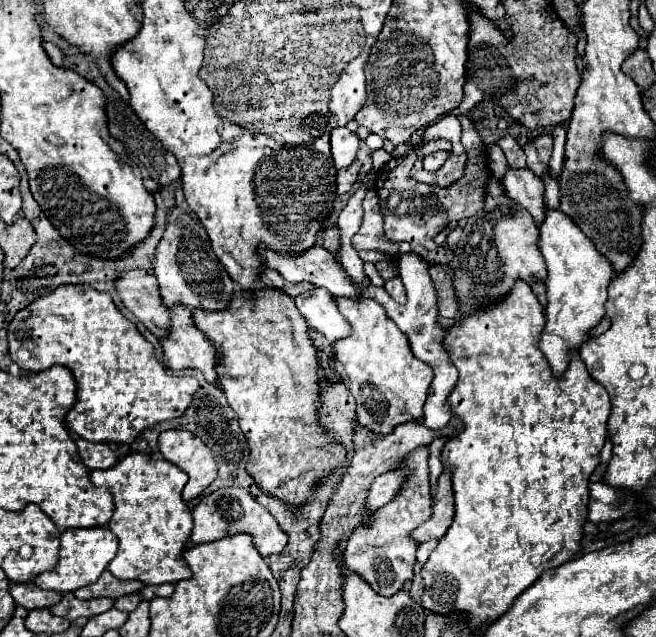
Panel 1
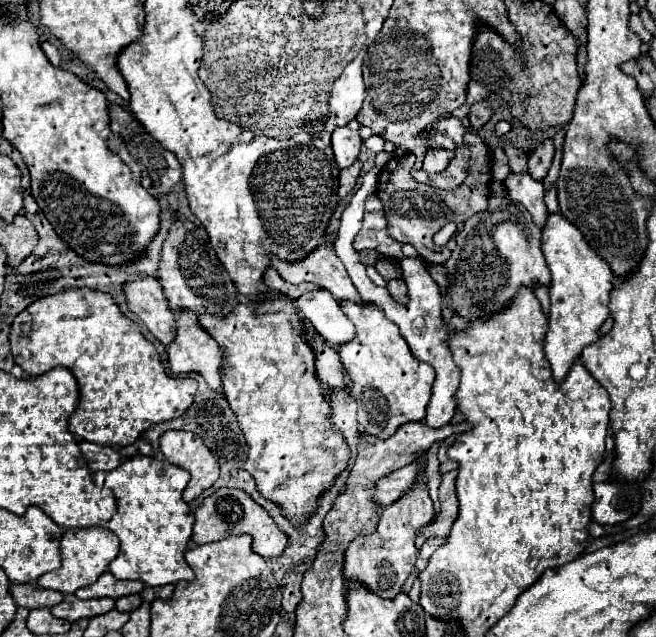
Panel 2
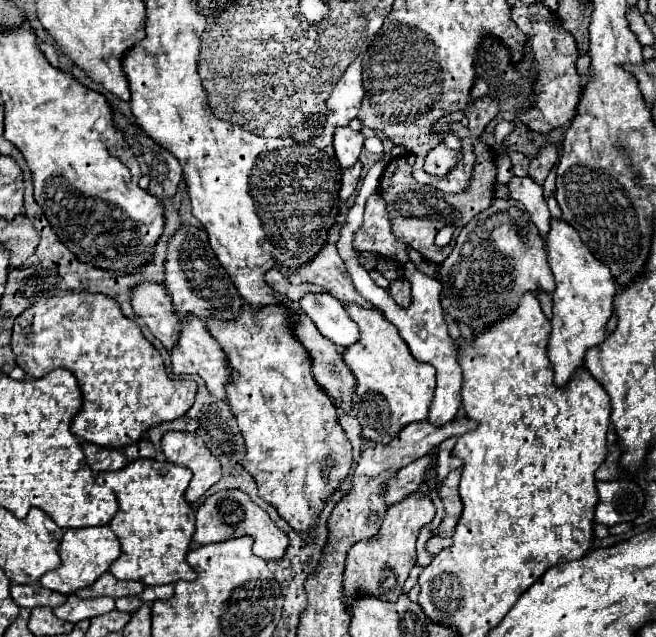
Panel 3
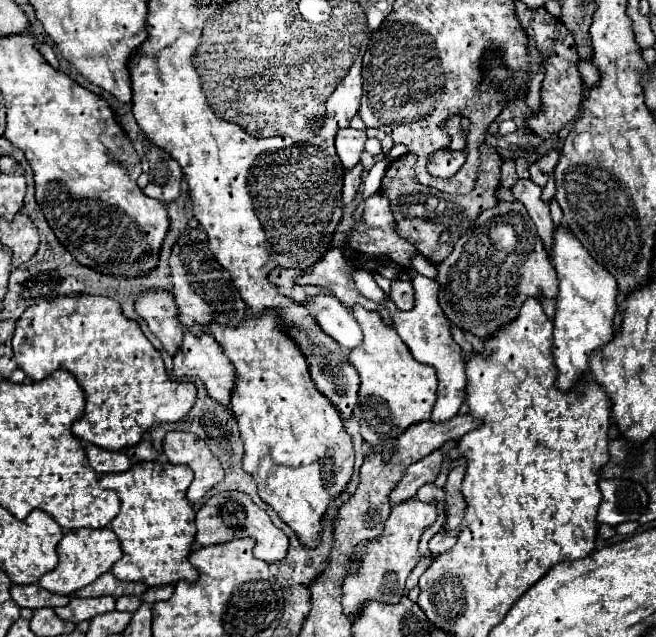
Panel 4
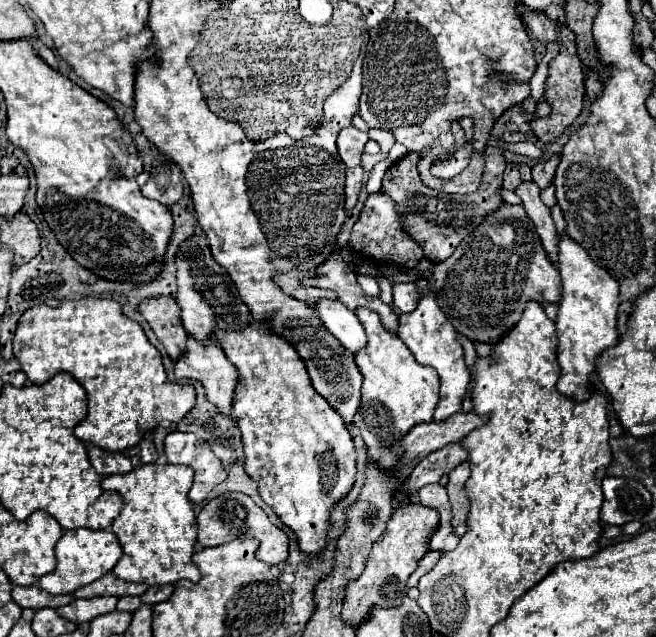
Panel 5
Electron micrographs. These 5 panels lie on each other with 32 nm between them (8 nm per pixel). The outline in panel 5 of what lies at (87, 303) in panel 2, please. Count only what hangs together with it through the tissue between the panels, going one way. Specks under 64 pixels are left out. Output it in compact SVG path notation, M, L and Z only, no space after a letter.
M108 298L64 300L58 308L50 308L46 304L28 308L18 320L14 356L20 362L22 372L36 386L44 384L46 378L52 378L56 372L68 372L84 386L88 394L88 416L74 428L74 434L82 442L90 442L98 448L104 448L106 452L122 452L136 446L148 430L156 428L162 422L180 422L196 402L194 386L180 386L168 380L162 366L162 356L148 342L142 326L126 318L120 304Z

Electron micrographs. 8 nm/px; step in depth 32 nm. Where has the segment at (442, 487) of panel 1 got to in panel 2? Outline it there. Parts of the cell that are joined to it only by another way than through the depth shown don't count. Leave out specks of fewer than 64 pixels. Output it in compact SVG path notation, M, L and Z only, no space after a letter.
M456 470L448 472L442 476L442 482L440 482L440 506L442 506L442 512L438 514L436 522L430 522L426 524L420 534L424 534L426 538L434 538L434 536L440 536L440 538L446 538L450 536L450 530L452 530L452 524L456 522L458 518L458 498L456 498Z

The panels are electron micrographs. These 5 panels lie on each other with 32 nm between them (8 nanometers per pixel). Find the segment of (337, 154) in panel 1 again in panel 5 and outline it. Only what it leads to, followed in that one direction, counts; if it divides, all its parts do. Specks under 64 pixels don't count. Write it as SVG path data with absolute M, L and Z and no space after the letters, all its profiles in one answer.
M348 126L348 128L340 130L340 134L338 134L338 152L340 152L342 162L348 168L360 164L366 142L368 142L368 134L354 128L354 126Z

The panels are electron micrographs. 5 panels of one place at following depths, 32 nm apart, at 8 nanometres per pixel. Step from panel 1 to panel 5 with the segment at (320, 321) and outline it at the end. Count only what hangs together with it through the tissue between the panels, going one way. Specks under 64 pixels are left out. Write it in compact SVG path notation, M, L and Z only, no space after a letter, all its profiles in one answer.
M320 300L316 304L316 312L320 320L324 320L328 332L334 332L334 336L344 344L348 352L356 354L366 348L368 338L360 320L352 310L340 304L340 300Z

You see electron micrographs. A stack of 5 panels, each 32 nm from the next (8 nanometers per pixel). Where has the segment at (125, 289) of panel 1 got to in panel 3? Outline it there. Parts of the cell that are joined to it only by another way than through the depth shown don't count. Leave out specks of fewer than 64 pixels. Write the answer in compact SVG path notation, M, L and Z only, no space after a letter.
M160 284L136 286L132 290L132 308L168 352L178 344L180 320L172 308L172 298L164 286Z

